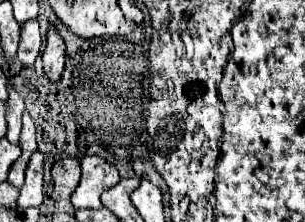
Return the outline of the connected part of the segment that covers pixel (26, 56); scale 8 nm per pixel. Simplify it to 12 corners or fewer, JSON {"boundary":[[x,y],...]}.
{"boundary":[[39,23],[21,27],[17,59],[33,67],[41,51]]}

